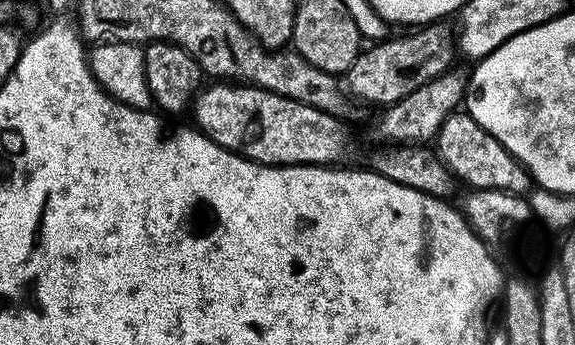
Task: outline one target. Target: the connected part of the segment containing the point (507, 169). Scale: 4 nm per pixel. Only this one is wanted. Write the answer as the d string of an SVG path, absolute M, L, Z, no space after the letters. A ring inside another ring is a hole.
M455 112L447 116L436 135L438 161L454 173L459 183L467 182L474 190L502 190L504 193L525 195L531 189L532 179L521 164L513 158L472 116L465 112Z

